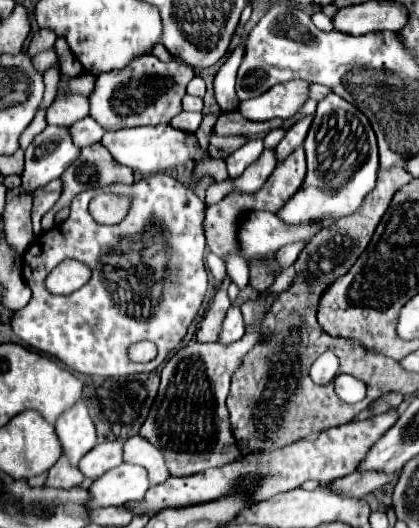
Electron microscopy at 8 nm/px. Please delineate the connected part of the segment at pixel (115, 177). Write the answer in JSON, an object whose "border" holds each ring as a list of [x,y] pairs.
{"border":[[[92,144],[92,146],[86,146],[80,154],[80,158],[64,172],[62,176],[62,196],[60,200],[52,206],[52,210],[48,210],[44,216],[42,216],[42,228],[48,230],[54,226],[54,216],[58,210],[70,206],[72,198],[88,188],[102,188],[102,186],[110,186],[110,184],[134,184],[134,172],[128,168],[128,166],[122,166],[118,164],[112,154],[102,146],[102,144]]]}

